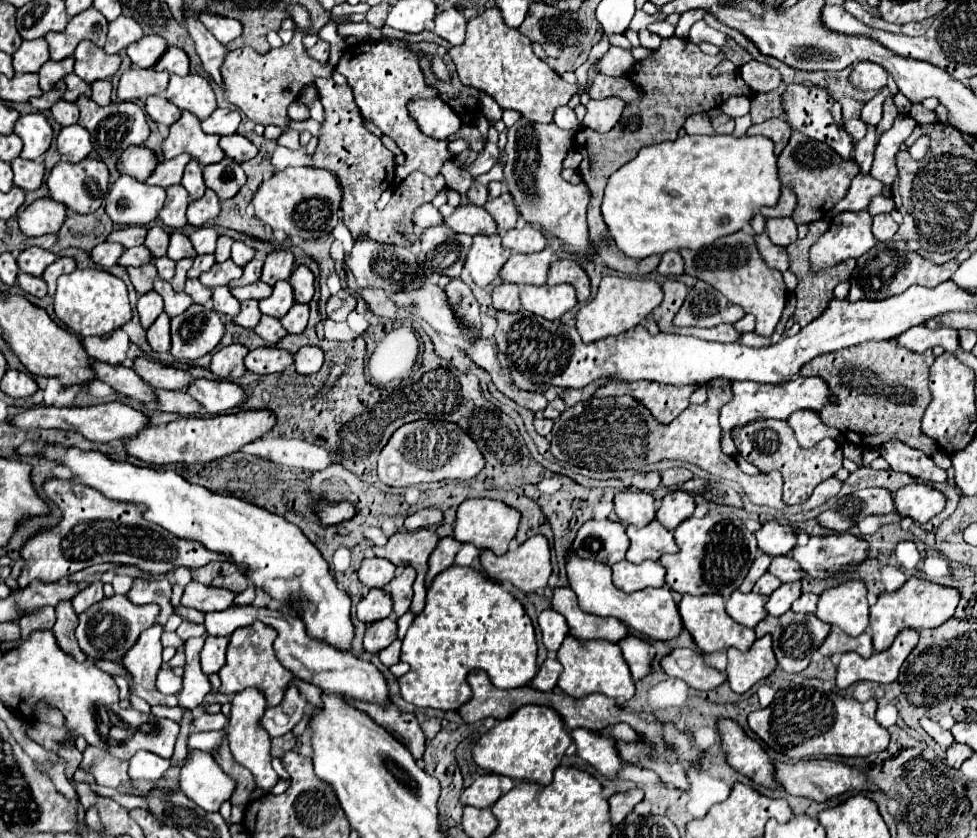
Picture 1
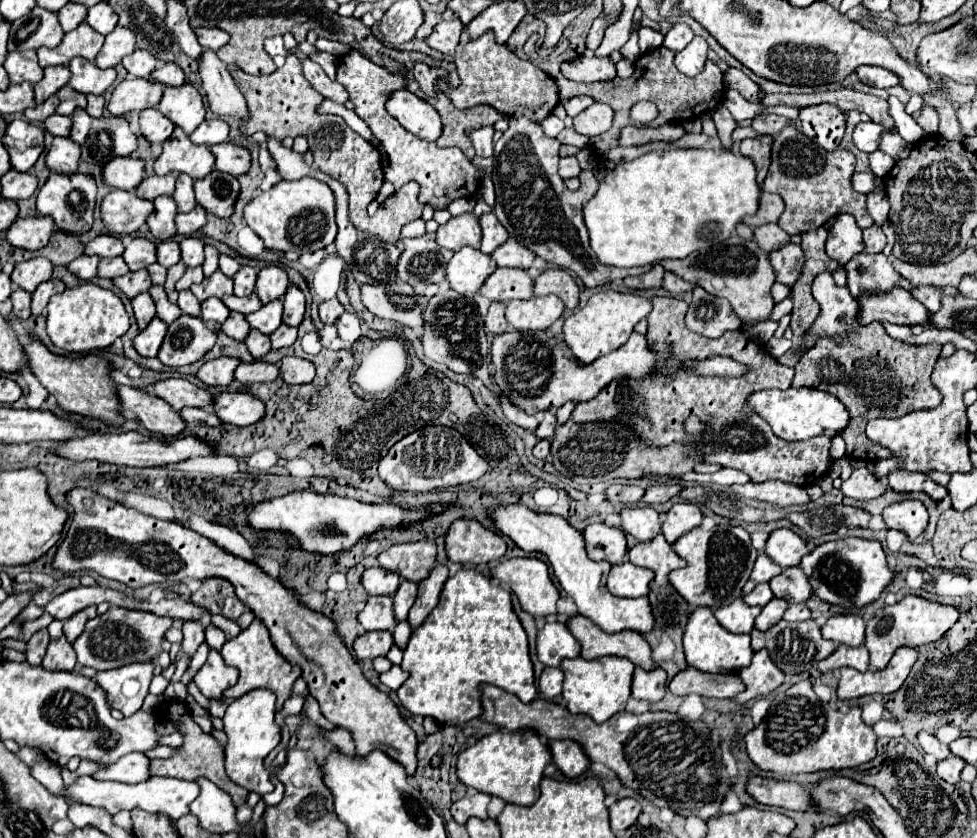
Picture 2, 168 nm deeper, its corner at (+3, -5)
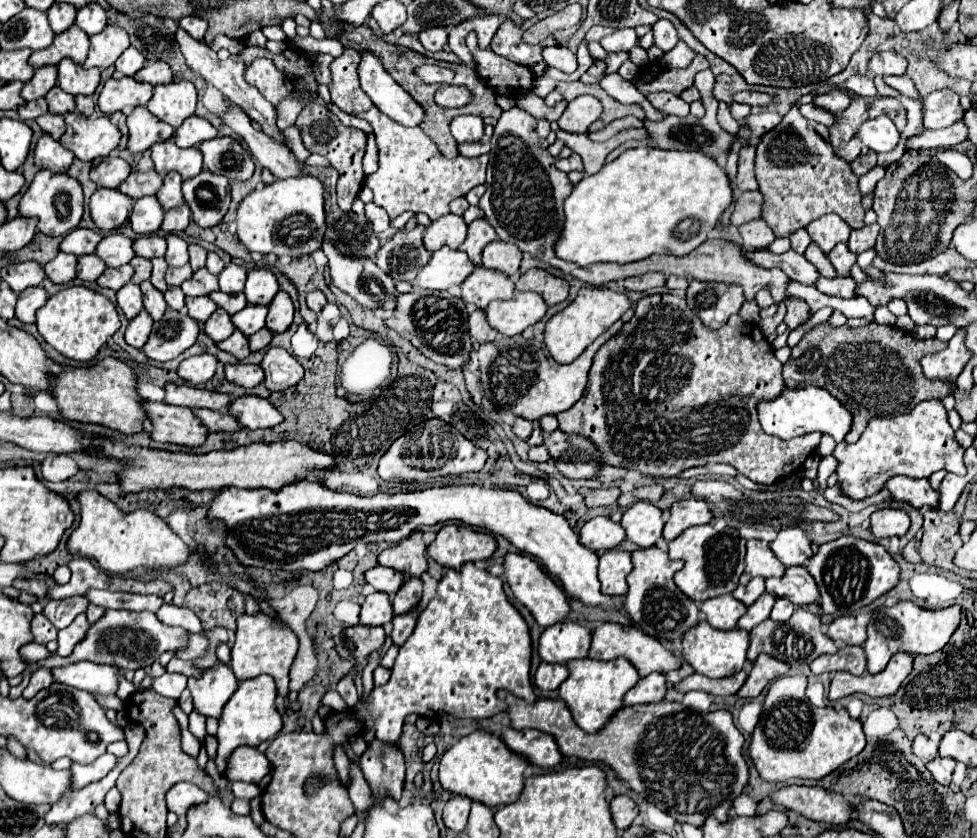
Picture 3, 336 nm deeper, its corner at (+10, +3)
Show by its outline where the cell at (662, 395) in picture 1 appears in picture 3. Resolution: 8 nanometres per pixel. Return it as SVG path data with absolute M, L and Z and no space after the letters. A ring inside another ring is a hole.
M652 294L652 296L644 296L638 304L636 304L636 314L634 318L624 324L622 334L614 336L612 340L608 340L598 354L594 356L594 364L590 368L590 376L588 376L588 386L586 392L582 394L582 398L566 412L558 414L558 428L570 434L582 434L586 438L590 438L600 450L602 450L602 460L606 464L612 466L626 466L628 470L638 470L642 474L648 476L678 476L682 470L692 468L692 466L704 466L710 462L726 462L730 466L734 466L740 474L748 476L752 482L756 484L776 484L780 478L784 476L792 476L796 472L802 470L806 458L818 448L822 434L820 432L810 432L792 440L780 440L776 436L768 436L764 434L764 430L760 428L758 422L758 414L756 414L756 402L758 398L774 398L778 396L778 392L784 388L784 380L782 380L782 364L776 360L772 346L768 344L768 340L764 338L764 334L760 332L760 328L756 324L748 324L742 322L740 316L732 316L722 328L718 330L708 330L702 326L702 322L698 320L698 316L694 316L694 312L690 312L686 308L686 300L674 294Z

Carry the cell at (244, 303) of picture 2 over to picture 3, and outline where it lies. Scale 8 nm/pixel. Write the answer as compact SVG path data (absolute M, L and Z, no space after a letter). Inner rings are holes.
M216 290L216 292L210 292L210 298L212 298L220 308L224 308L226 312L230 312L230 316L236 314L236 312L240 312L240 310L248 304L244 292L240 292L240 294L226 294L226 292Z

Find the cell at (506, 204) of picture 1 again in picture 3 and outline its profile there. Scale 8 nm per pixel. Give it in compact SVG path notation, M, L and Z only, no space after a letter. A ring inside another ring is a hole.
M478 218L478 220L474 220L474 222L468 224L468 236L466 236L466 240L460 244L458 250L466 252L466 254L470 256L470 260L472 260L476 266L480 266L480 264L482 264L480 254L482 254L484 246L486 246L488 242L496 240L496 238L498 238L498 236L496 236L492 224L490 224L488 220L484 220L484 218Z

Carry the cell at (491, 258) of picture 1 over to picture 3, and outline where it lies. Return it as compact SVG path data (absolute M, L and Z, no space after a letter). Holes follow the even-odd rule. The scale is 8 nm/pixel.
M442 246L432 254L430 262L418 272L418 278L412 284L426 290L448 290L454 284L462 284L474 268L476 266L466 252Z

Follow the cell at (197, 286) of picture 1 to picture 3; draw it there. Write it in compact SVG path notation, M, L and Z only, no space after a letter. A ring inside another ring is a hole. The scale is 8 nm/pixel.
M172 286L172 288L168 288L166 292L164 292L164 298L166 298L166 302L168 302L168 306L172 308L172 310L184 310L184 292L182 292L182 288L178 288L178 286Z

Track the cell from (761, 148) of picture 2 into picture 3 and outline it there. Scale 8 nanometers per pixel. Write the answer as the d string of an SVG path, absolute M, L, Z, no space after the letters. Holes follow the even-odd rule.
M746 144L738 152L738 176L736 176L738 190L756 190L758 188L758 182L754 176L754 156L756 156L754 144Z

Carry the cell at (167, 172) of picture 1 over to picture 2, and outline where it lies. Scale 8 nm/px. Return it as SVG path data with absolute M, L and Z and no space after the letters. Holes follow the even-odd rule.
M175 174L167 176L149 176L137 186L137 196L143 200L155 200L157 196L171 196L175 190Z

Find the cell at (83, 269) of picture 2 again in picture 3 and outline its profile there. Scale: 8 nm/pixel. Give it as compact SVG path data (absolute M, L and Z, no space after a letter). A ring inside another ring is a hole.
M60 252L54 260L50 260L44 270L46 270L46 276L56 282L56 284L66 284L70 280L76 278L76 266L78 266L78 256L74 254L66 254L66 252Z

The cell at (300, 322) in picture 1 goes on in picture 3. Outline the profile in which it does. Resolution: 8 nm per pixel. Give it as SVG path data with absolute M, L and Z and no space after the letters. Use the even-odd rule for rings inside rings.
M262 328L258 334L252 334L252 336L250 336L250 350L256 352L256 350L266 348L266 346L270 344L272 336L274 336L274 334L272 334L268 328Z

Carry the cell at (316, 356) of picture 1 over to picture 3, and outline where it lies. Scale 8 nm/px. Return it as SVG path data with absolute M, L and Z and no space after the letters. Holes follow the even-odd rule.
M268 348L262 364L264 368L264 382L270 390L286 390L294 384L298 384L304 376L304 368L300 362L288 354L284 348Z

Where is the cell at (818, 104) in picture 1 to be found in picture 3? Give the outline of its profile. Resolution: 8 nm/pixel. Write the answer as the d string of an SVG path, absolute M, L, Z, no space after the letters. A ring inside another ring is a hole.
M830 92L830 94L822 94L814 98L814 106L830 112L832 116L838 116L840 112L844 112L850 102L852 98L844 96L844 92Z

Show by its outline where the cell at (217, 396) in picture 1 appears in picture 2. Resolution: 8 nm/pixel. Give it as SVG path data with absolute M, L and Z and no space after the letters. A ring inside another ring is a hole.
M223 392L213 406L217 416L233 426L249 426L265 416L265 404L247 392Z

